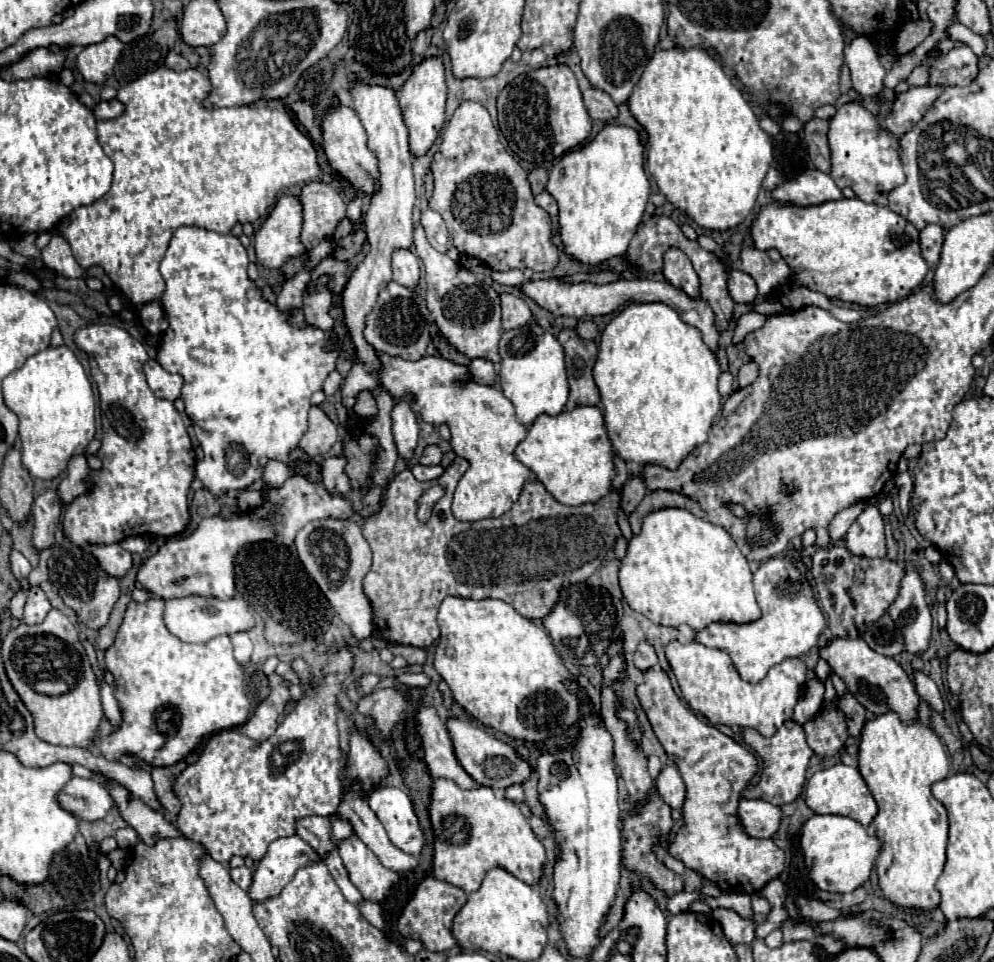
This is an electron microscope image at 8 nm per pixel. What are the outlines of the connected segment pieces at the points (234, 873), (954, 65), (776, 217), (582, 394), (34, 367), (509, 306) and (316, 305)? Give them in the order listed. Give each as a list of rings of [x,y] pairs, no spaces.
[[[242,866],[242,868],[230,868],[230,876],[232,876],[232,880],[234,880],[242,890],[248,890],[248,886],[250,886],[250,882],[252,882],[252,872],[250,872],[246,866]]]
[[[966,46],[952,48],[946,56],[934,56],[930,52],[922,64],[932,68],[930,84],[940,86],[968,86],[978,74],[978,56]]]
[[[840,198],[816,206],[796,206],[784,202],[768,202],[756,214],[750,226],[750,238],[758,250],[778,250],[784,262],[790,266],[790,280],[810,290],[822,292],[828,298],[852,302],[860,306],[892,304],[906,298],[926,276],[928,264],[920,254],[918,230],[894,214],[886,206],[866,204],[860,198]]]
[[[562,330],[558,334],[558,342],[566,354],[566,370],[568,370],[568,384],[570,396],[566,402],[566,410],[576,406],[598,406],[600,392],[592,380],[592,366],[596,362],[598,348],[590,340],[582,340],[576,336],[574,330]]]
[[[68,346],[40,350],[2,384],[6,406],[18,416],[22,464],[32,478],[52,480],[66,470],[68,460],[82,454],[94,438],[94,394],[90,380]]]
[[[500,294],[500,302],[502,302],[502,328],[504,330],[524,326],[532,318],[532,312],[522,298],[514,294]]]
[[[320,278],[316,282],[316,290],[312,294],[306,294],[304,298],[304,314],[306,320],[314,326],[318,326],[324,332],[334,330],[334,320],[330,318],[328,310],[332,306],[332,294],[326,290],[328,278]]]

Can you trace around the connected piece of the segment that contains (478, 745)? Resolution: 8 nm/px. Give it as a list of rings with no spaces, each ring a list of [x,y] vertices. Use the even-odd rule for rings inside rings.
[[[448,718],[446,722],[452,746],[454,746],[454,754],[460,762],[460,766],[472,776],[472,780],[476,780],[482,786],[490,786],[492,790],[504,790],[506,786],[512,784],[522,784],[524,780],[528,780],[530,776],[530,764],[522,758],[518,758],[516,750],[512,746],[508,746],[506,742],[498,740],[494,734],[488,734],[486,730],[474,728],[468,720],[462,718]]]

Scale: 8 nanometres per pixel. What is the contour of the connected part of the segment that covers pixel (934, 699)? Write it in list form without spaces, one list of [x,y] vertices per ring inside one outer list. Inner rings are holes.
[[[914,670],[914,684],[916,684],[916,692],[920,694],[922,700],[926,700],[936,712],[942,712],[944,710],[944,704],[942,704],[942,698],[940,698],[940,692],[938,692],[938,686],[934,684],[934,680],[930,680],[924,672],[920,670]]]

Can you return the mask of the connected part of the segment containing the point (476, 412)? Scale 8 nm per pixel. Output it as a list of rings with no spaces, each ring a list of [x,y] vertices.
[[[376,352],[376,356],[380,360],[378,378],[382,386],[392,396],[412,392],[416,398],[414,412],[426,422],[446,422],[452,434],[452,450],[458,456],[466,458],[470,464],[454,492],[454,518],[462,522],[474,522],[484,518],[500,518],[502,514],[506,514],[520,498],[522,488],[534,480],[534,474],[514,458],[514,448],[528,434],[526,426],[516,420],[514,404],[502,394],[502,390],[496,390],[492,386],[480,386],[470,382],[462,384],[462,388],[460,380],[464,380],[464,366],[452,364],[444,358],[426,356],[422,360],[408,362],[388,356],[384,352]]]

